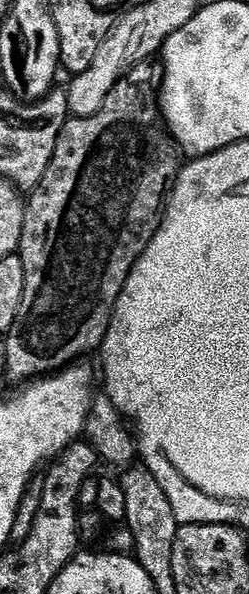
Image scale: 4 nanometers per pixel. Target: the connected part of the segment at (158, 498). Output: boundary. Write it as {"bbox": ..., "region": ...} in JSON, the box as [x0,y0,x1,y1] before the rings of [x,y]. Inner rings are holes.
{"bbox":[120,465,180,577],"region":[[[134,465],[127,468],[125,471],[127,472],[123,476],[121,475],[120,482],[122,484],[124,495],[126,495],[127,513],[125,522],[127,528],[134,535],[135,558],[146,572],[156,577],[161,577],[161,575],[163,575],[163,577],[167,576],[169,574],[172,545],[175,543],[175,535],[180,526],[178,518],[175,517],[175,513],[172,512],[171,502],[168,499],[167,494],[164,493],[163,486],[160,485],[156,480],[155,475],[152,474],[149,469],[142,465]]]}

